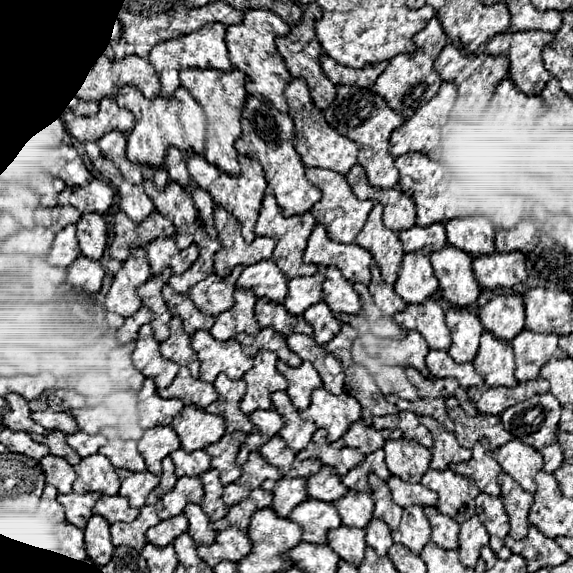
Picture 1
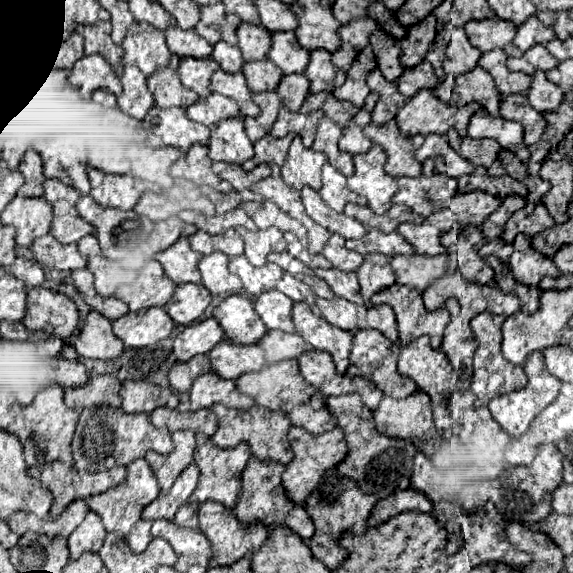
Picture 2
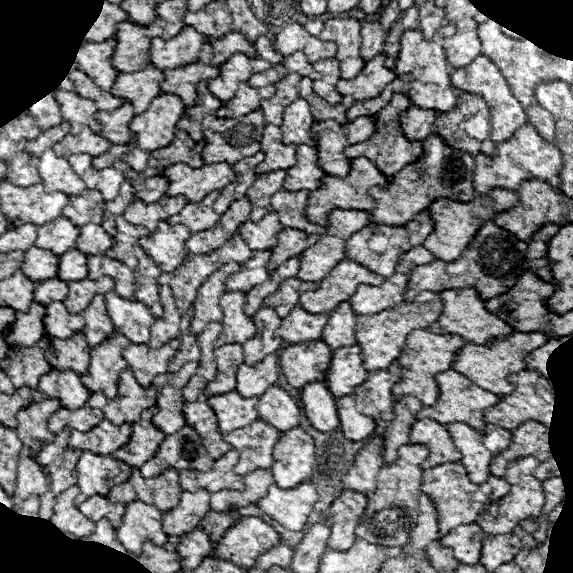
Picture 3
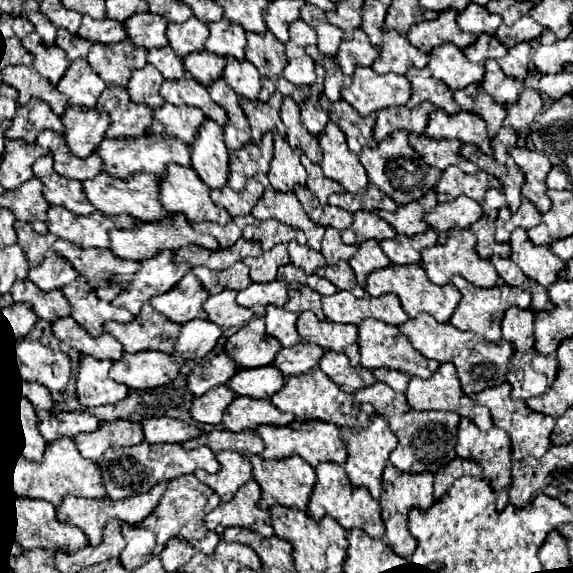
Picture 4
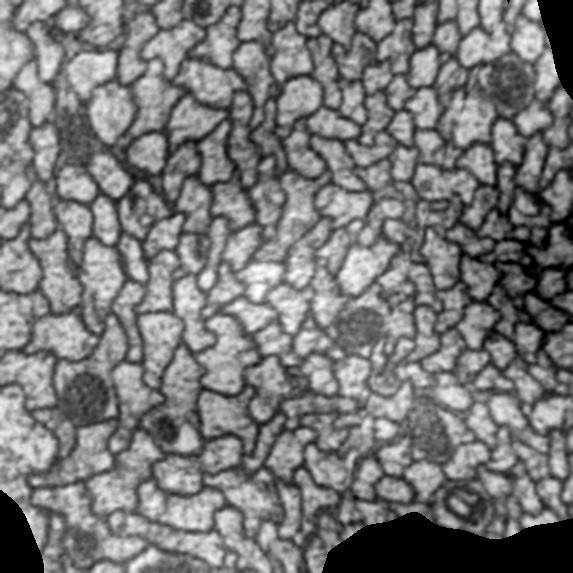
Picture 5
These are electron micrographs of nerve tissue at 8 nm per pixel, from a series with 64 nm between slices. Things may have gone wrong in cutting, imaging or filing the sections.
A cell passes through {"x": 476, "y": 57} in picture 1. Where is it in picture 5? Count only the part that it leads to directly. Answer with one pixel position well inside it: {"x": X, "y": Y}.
{"x": 10, "y": 329}

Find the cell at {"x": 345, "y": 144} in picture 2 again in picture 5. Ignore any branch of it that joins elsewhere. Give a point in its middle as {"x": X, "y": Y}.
{"x": 396, "y": 232}

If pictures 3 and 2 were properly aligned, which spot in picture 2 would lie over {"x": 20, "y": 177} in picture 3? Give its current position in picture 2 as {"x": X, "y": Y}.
{"x": 340, "y": 2}

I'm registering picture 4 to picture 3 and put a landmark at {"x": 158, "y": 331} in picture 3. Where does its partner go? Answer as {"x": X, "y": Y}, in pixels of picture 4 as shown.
{"x": 227, "y": 197}

